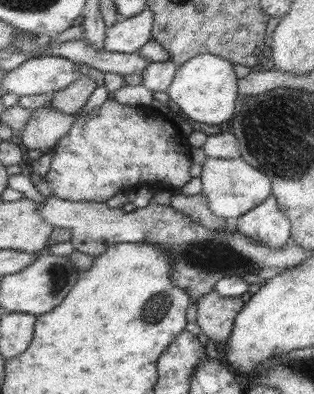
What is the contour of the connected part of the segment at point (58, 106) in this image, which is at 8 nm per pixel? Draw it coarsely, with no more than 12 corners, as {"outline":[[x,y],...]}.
{"outline":[[82,74],[55,92],[52,110],[77,115],[97,88]]}

